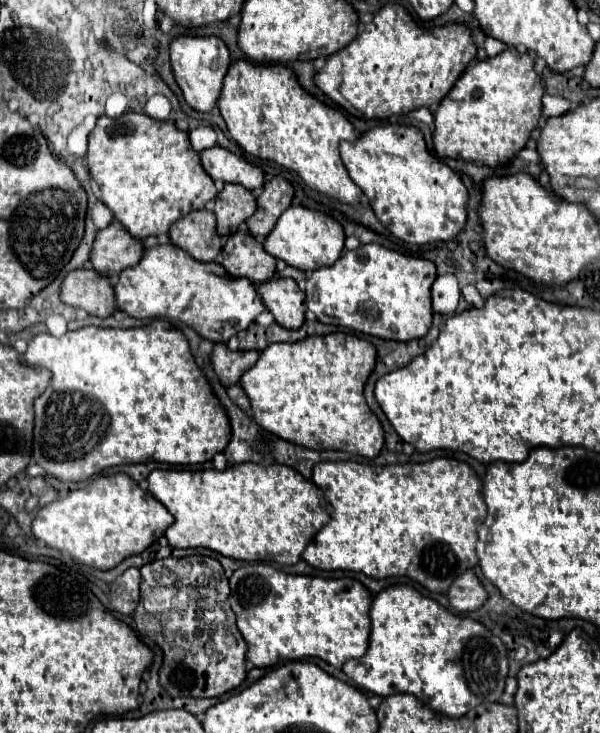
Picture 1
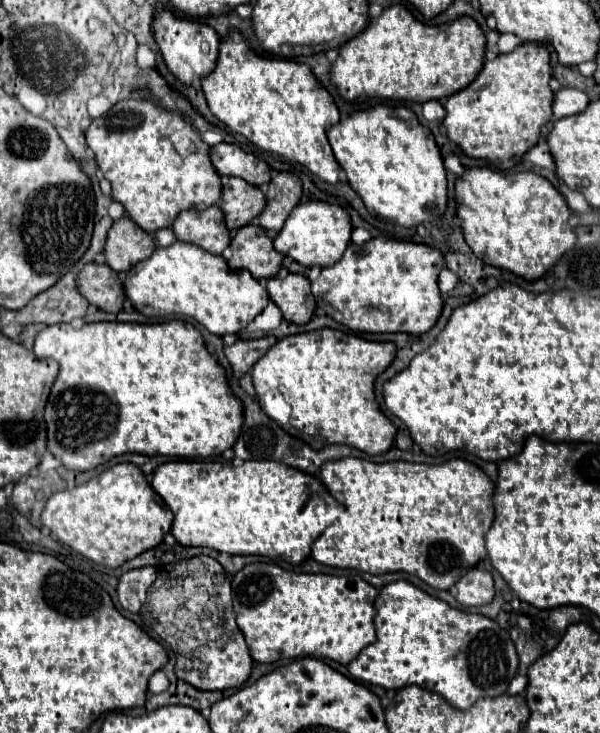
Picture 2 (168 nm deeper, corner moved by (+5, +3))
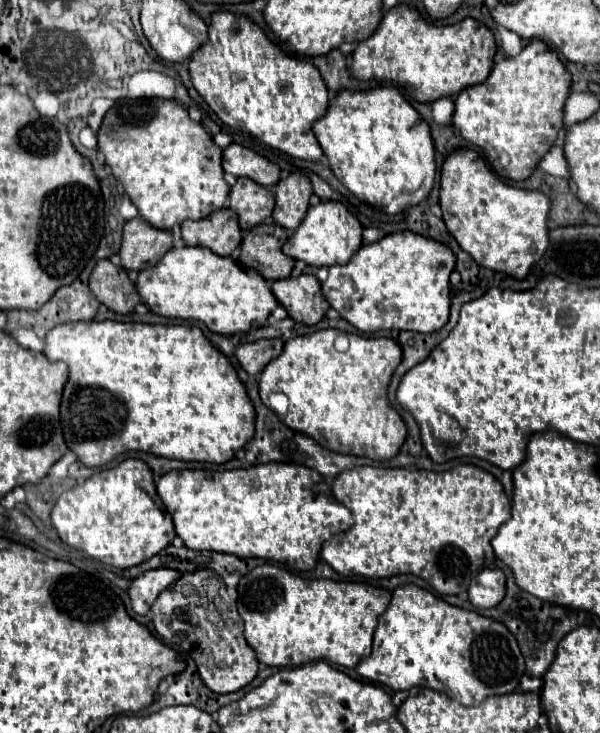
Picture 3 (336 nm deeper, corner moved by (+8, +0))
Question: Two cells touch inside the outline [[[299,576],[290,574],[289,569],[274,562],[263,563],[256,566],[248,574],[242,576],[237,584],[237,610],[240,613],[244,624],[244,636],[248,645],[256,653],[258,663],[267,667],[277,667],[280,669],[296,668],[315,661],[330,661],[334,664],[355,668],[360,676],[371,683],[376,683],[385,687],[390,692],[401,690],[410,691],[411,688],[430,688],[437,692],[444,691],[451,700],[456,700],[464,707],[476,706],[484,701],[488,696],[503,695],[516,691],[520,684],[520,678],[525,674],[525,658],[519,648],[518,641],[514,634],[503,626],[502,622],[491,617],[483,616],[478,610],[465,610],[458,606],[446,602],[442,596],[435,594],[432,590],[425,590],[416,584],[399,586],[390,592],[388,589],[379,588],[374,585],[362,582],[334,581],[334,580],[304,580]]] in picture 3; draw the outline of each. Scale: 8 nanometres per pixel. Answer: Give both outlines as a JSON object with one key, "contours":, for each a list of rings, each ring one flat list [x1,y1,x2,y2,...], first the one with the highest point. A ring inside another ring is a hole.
{"contours":[[[267,562,242,576,237,584,237,610,244,624,246,642,255,651,258,663,286,669,329,660,346,668,355,668,362,658,371,654,378,617,388,609,392,592,368,583,304,580,301,575,294,576,284,566]],[[407,584,399,586,392,591,392,598,389,602,388,609,378,617,378,623,373,635,373,645,370,656,362,658,358,665,355,666,358,674,371,683,376,683,385,687,390,692,399,692,401,690,410,691,411,688,430,688,437,692,444,691,451,700,456,700,464,707,476,706,484,701,488,696,503,695,516,691,520,684,520,678,525,674,525,658,519,648,518,641,514,634,503,626,502,622,491,617,483,616,478,610,465,610,458,606,446,602,442,596,435,594,432,590,425,590,416,584]]]}

